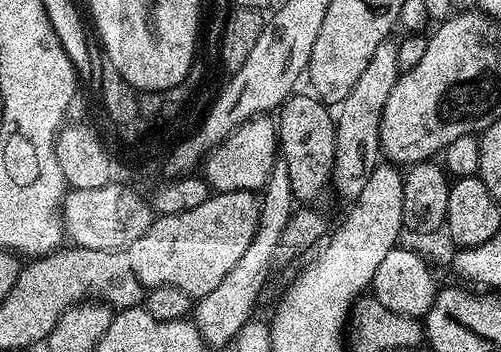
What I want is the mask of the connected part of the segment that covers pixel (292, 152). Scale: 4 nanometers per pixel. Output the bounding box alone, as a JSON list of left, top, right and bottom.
[276,90,336,202]

